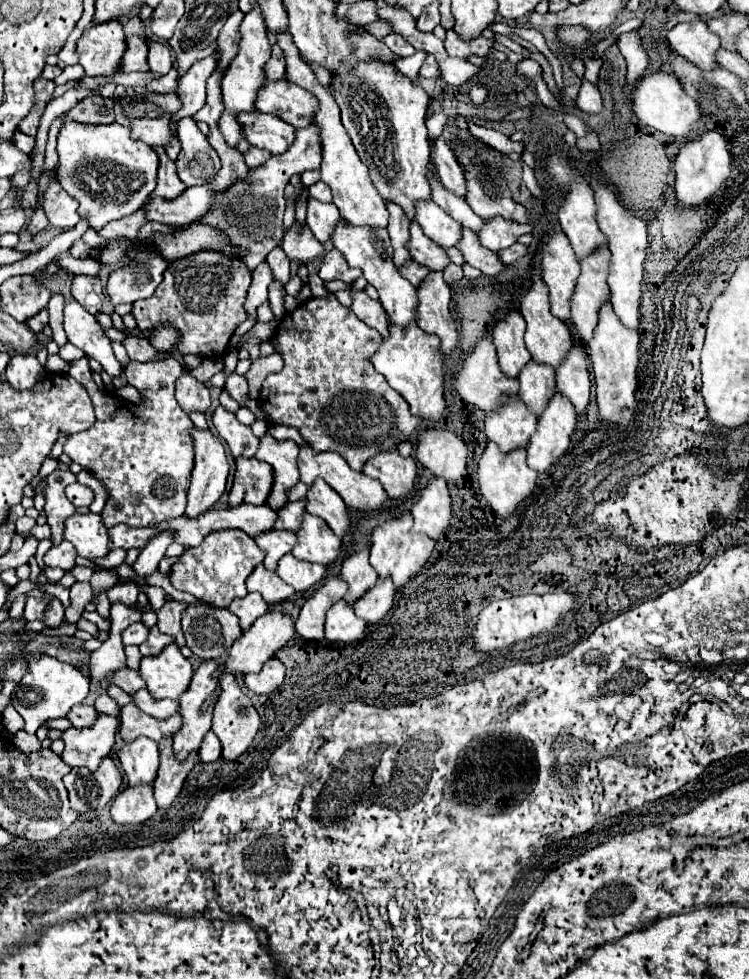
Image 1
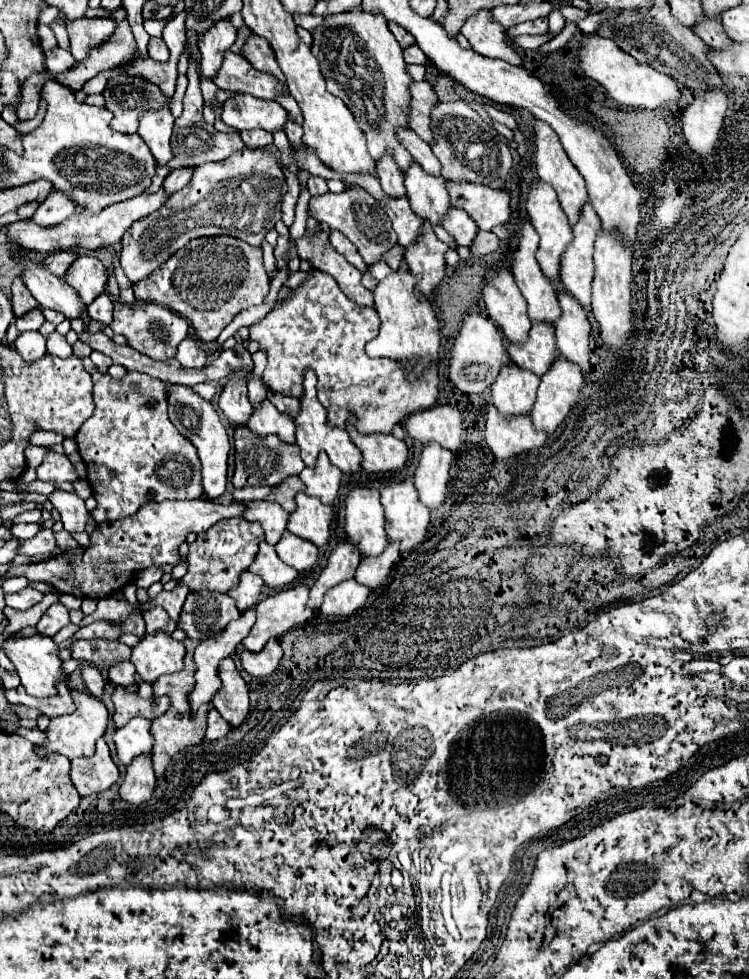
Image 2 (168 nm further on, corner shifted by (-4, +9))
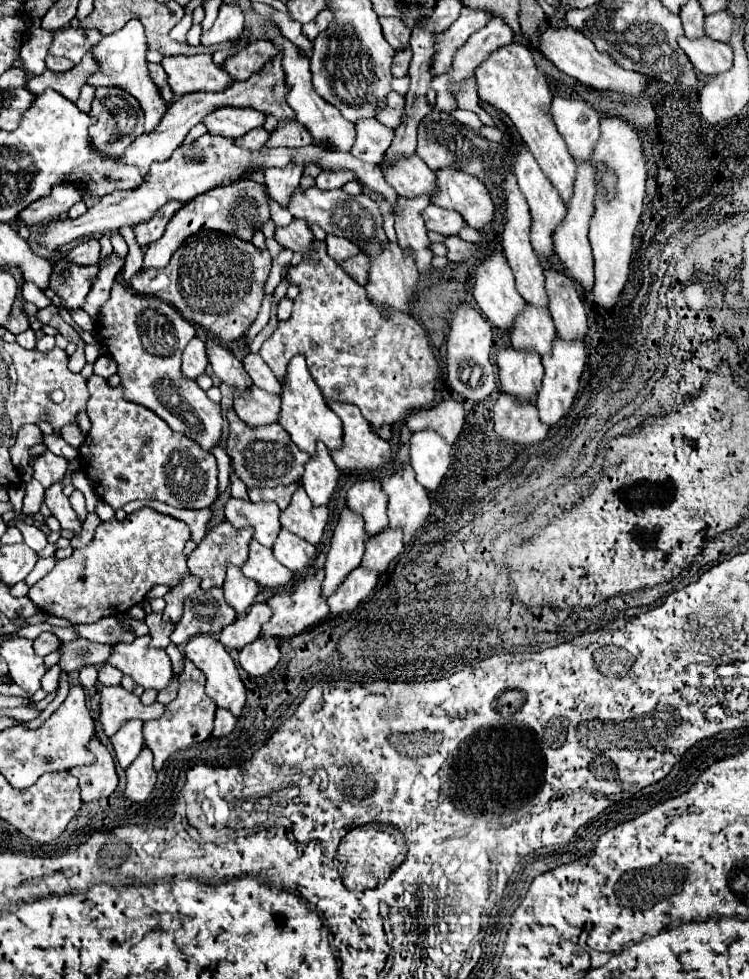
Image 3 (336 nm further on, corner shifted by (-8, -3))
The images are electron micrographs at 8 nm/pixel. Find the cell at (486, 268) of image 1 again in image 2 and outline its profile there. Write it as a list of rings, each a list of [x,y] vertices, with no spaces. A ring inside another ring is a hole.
[[[451,207],[451,213],[447,213],[447,217],[443,219],[443,227],[463,247],[471,247],[477,231],[479,231],[475,221],[471,217],[467,217],[467,213],[463,213],[463,209],[455,209],[455,207]]]

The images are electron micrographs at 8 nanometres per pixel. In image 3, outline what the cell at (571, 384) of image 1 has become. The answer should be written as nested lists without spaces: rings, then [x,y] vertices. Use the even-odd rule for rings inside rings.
[[[553,265],[545,267],[545,289],[549,297],[549,311],[553,315],[553,323],[557,335],[563,339],[575,339],[587,335],[587,315],[583,301],[577,293],[575,281]]]

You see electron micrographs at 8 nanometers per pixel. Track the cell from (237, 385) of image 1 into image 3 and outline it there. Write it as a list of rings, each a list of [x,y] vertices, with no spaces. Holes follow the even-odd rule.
[[[255,385],[245,391],[235,391],[235,411],[251,427],[267,425],[277,421],[279,415],[279,395],[267,393]]]

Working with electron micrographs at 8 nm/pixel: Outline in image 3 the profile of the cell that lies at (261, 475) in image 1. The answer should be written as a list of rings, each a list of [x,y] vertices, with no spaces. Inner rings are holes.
[[[235,409],[227,411],[229,421],[229,435],[227,435],[227,455],[233,461],[237,475],[243,479],[247,487],[277,487],[287,483],[297,483],[303,475],[303,465],[307,463],[307,453],[299,451],[299,447],[291,441],[289,433],[279,425],[263,425],[263,427],[249,427],[243,423]]]

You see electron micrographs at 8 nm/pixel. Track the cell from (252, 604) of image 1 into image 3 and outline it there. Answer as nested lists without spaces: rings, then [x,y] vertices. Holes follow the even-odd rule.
[[[227,565],[227,577],[223,581],[225,601],[241,615],[249,609],[249,605],[255,603],[255,597],[259,593],[259,585],[251,579],[247,579],[243,573],[239,573],[239,567]]]

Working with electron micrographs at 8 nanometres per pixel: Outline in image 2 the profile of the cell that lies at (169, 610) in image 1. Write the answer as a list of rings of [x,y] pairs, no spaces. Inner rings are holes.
[[[177,585],[173,591],[161,591],[161,593],[148,604],[149,607],[163,607],[173,621],[179,621],[179,613],[181,613],[181,607],[183,607],[183,603],[185,603],[187,593],[189,593],[189,589],[187,589],[185,585]]]

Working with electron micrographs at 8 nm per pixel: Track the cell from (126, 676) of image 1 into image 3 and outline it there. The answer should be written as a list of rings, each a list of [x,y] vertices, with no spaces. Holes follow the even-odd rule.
[[[73,639],[69,643],[61,643],[59,651],[61,651],[59,667],[71,673],[73,669],[81,669],[85,665],[99,667],[101,663],[105,663],[111,653],[111,645],[93,643],[89,639]]]

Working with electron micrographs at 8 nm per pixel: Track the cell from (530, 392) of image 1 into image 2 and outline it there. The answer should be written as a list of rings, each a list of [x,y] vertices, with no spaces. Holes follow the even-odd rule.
[[[533,325],[529,331],[529,341],[523,345],[509,345],[507,351],[517,367],[543,377],[543,373],[547,373],[557,359],[555,329],[551,325]]]

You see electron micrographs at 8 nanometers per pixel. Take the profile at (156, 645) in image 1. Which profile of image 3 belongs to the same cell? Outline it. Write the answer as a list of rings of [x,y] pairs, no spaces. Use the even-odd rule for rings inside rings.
[[[147,613],[145,615],[145,623],[149,627],[149,635],[151,635],[151,647],[159,647],[159,649],[165,649],[171,639],[171,631],[173,631],[173,625],[163,621],[161,613]]]

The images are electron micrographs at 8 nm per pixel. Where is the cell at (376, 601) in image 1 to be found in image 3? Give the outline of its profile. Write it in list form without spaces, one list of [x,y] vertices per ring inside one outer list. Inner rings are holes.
[[[387,527],[365,541],[365,555],[361,565],[381,573],[389,567],[391,559],[395,559],[403,551],[403,531],[397,527]]]

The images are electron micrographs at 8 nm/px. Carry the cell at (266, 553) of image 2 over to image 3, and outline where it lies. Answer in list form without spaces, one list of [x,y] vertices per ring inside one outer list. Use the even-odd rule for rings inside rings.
[[[257,541],[249,543],[249,559],[241,567],[241,573],[257,581],[261,587],[271,587],[271,589],[285,587],[293,579],[293,573],[273,557],[271,549],[263,547]]]

